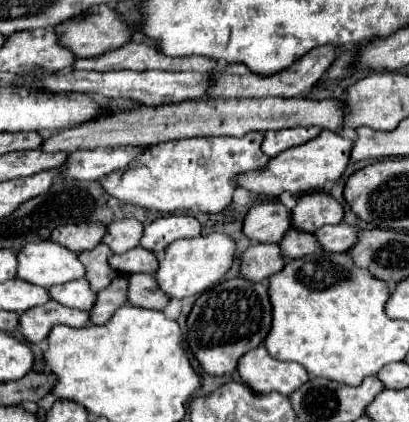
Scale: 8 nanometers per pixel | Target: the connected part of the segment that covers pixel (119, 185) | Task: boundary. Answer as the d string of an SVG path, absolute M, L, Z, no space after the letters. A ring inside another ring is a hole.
M251 131L243 137L191 137L145 147L123 171L115 169L101 179L101 187L111 197L143 209L177 213L197 209L201 213L221 213L237 189L235 177L243 171L261 169L269 157L261 151L263 133Z

